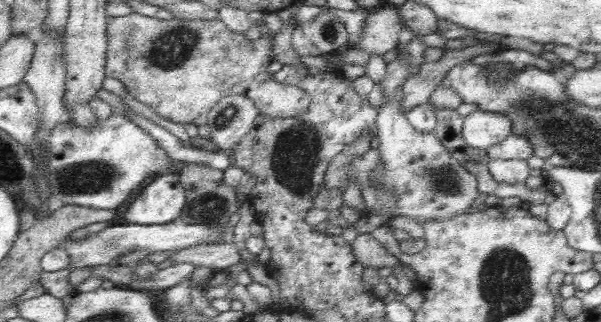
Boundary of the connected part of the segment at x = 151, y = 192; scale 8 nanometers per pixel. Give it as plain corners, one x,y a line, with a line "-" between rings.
175,173
157,176
140,193
125,213
128,225
173,223
185,206
185,190

